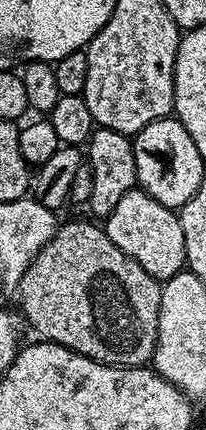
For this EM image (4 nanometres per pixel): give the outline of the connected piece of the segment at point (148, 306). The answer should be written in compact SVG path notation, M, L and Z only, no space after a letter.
M90 221L59 224L54 230L54 237L32 259L28 271L24 271L20 279L16 294L16 301L22 304L21 316L25 324L27 321L38 332L37 336L41 340L55 341L105 365L145 366L153 358L156 347L161 284L155 277L148 275L148 271L136 263L136 259L124 255L124 251L120 251L120 247L108 239L101 224Z

